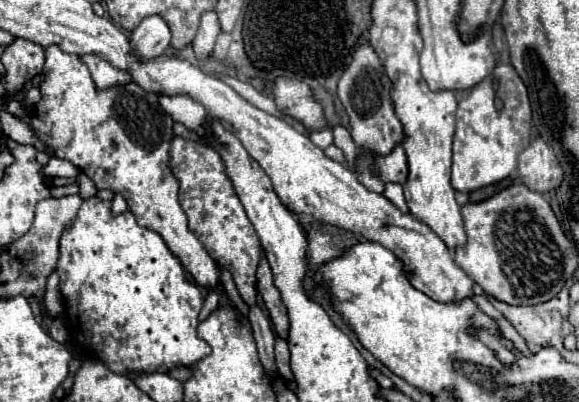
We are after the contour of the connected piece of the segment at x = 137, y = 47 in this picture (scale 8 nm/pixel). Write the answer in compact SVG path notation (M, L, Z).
M148 16L142 24L130 34L130 46L134 48L136 60L154 60L162 56L170 44L170 30L160 16Z

